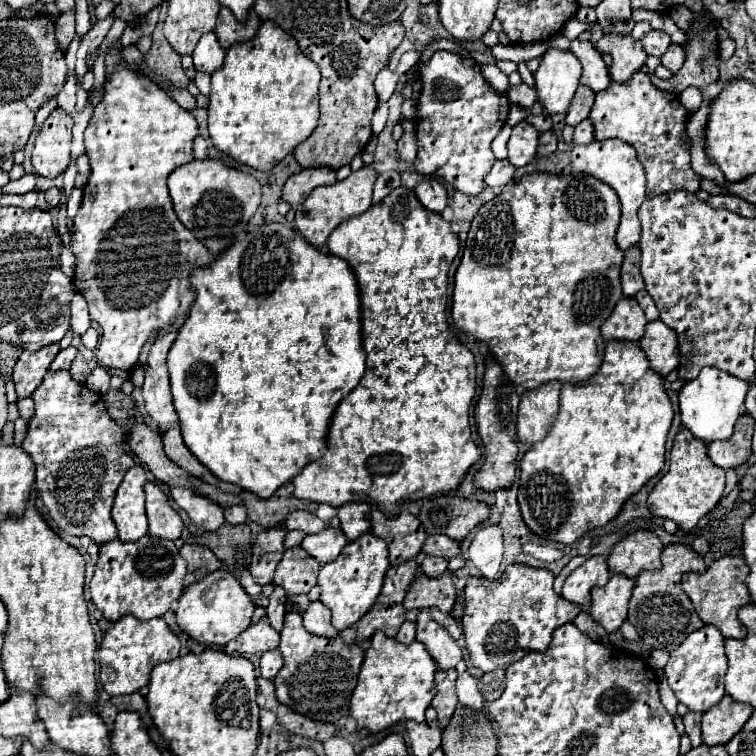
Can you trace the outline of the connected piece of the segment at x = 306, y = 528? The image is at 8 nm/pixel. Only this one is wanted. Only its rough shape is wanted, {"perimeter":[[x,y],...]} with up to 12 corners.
{"perimeter":[[304,510],[288,514],[288,530],[320,532],[328,522]]}

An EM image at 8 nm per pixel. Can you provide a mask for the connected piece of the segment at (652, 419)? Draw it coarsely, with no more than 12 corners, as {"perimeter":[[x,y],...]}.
{"perimeter":[[632,342],[520,462],[536,536],[614,520],[666,460],[672,404]]}

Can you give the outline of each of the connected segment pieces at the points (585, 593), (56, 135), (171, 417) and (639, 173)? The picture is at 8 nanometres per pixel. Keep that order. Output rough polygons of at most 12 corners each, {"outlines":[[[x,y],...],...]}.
{"outlines":[[[590,556],[566,580],[562,596],[582,608],[610,580],[604,556]],[[56,108],[38,132],[34,172],[60,176],[70,162],[72,118]],[[176,332],[154,340],[142,386],[146,410],[160,430],[178,424],[168,358]],[[594,140],[572,150],[572,170],[616,190],[616,244],[640,242],[646,172],[632,146]]]}

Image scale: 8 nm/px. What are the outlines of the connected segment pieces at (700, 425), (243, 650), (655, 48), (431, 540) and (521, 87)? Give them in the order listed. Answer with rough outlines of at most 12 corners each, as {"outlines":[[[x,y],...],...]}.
{"outlines":[[[702,368],[680,390],[682,424],[710,444],[734,434],[748,382]],[[264,616],[234,638],[224,652],[232,656],[276,650],[280,634]],[[652,30],[642,38],[650,56],[662,56],[670,46],[670,36]],[[448,536],[426,538],[422,554],[454,558],[460,544]],[[526,84],[510,86],[508,98],[512,104],[532,108],[536,90]]]}

